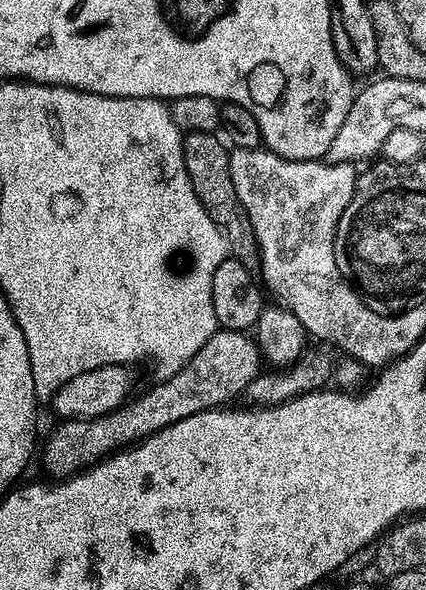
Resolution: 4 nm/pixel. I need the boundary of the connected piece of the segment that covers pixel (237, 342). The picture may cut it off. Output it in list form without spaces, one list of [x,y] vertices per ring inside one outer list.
[[[219,329],[186,367],[169,379],[157,381],[150,391],[143,392],[137,400],[126,402],[109,415],[58,422],[58,427],[45,443],[45,467],[51,474],[61,475],[57,477],[75,475],[116,450],[154,435],[175,421],[183,421],[183,417],[232,404],[236,395],[244,396],[247,385],[262,371],[261,351],[252,334]]]

